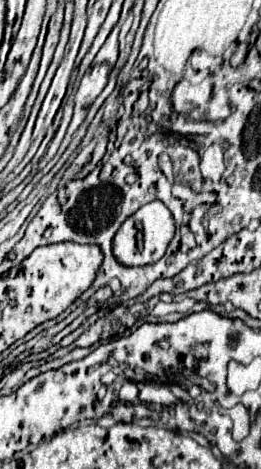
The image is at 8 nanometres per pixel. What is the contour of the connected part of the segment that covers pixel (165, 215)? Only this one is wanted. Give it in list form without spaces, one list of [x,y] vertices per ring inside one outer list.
[[[152,201],[144,207],[140,207],[134,215],[130,215],[120,229],[116,231],[113,238],[112,251],[118,263],[124,267],[140,267],[140,265],[148,265],[148,263],[156,263],[168,243],[174,237],[174,219],[172,213],[168,211],[168,207],[162,201]]]

